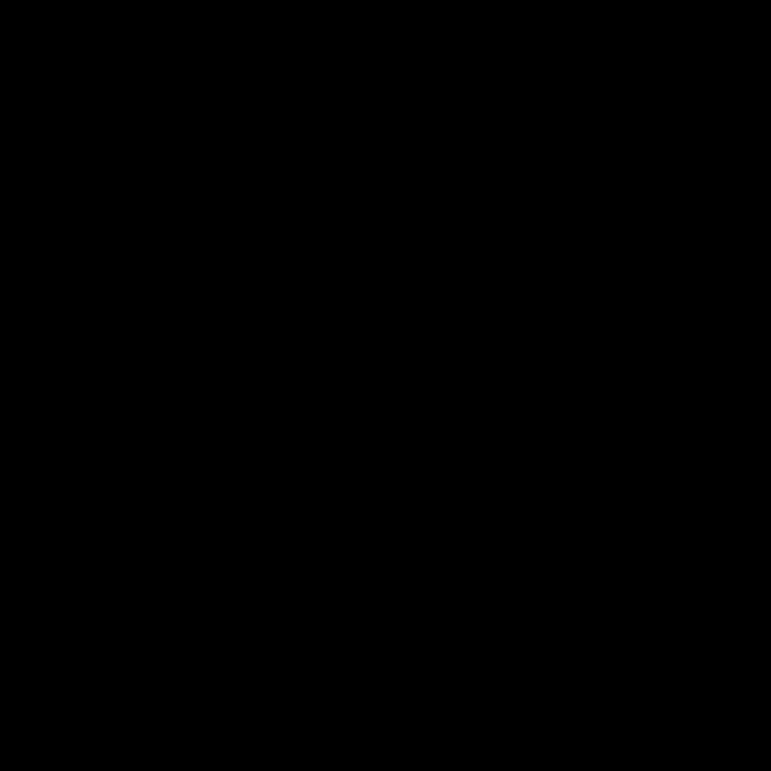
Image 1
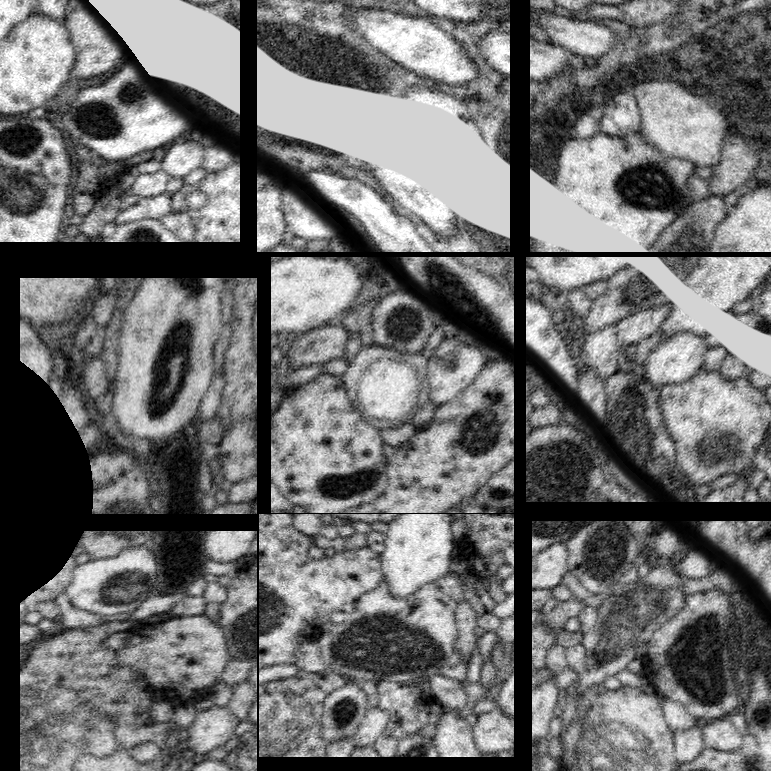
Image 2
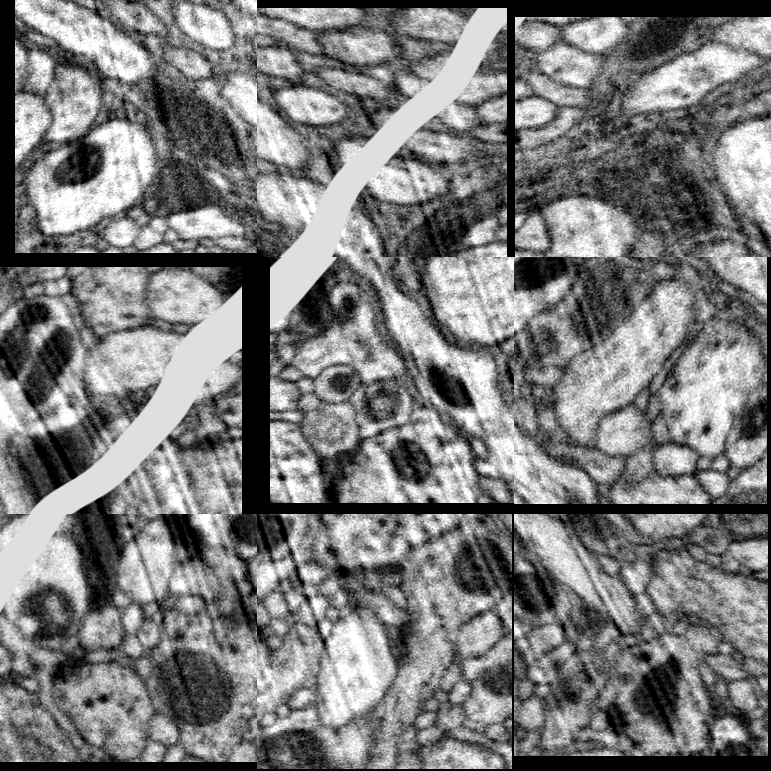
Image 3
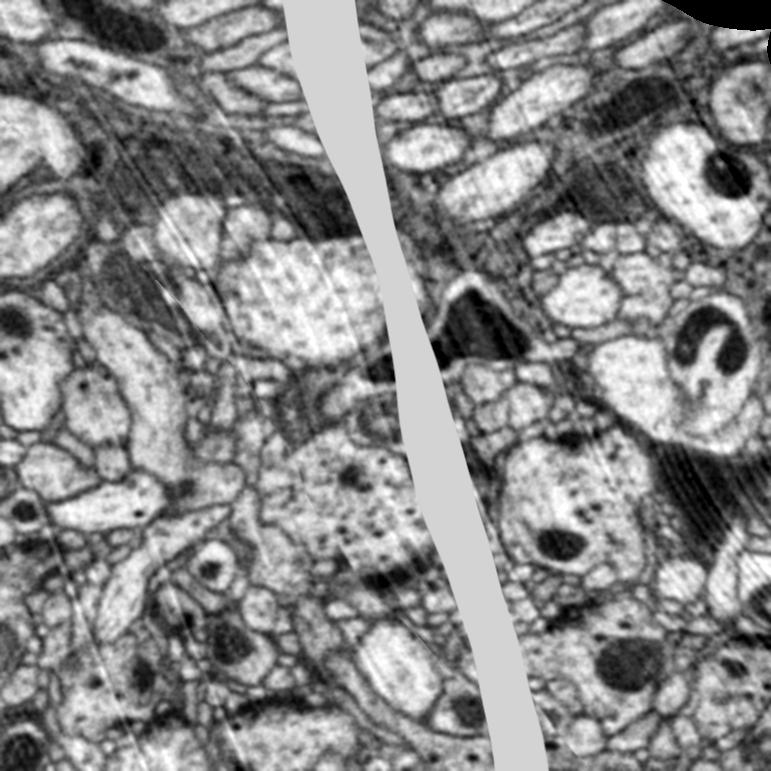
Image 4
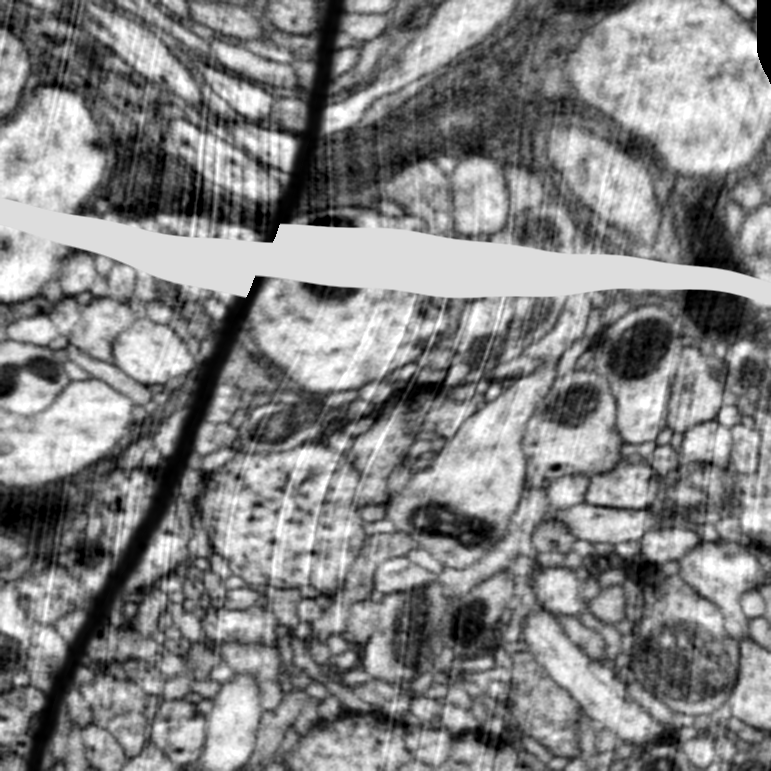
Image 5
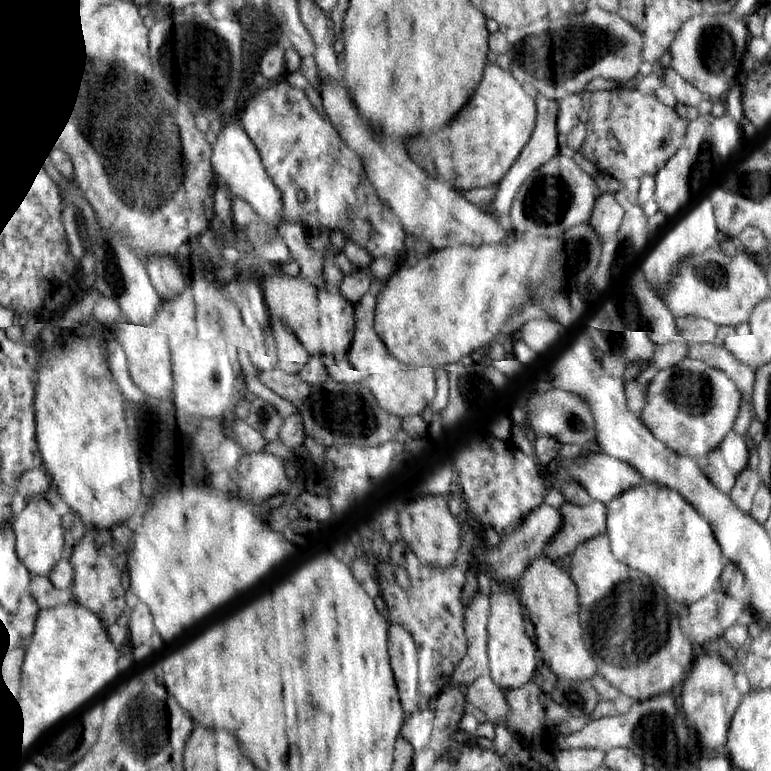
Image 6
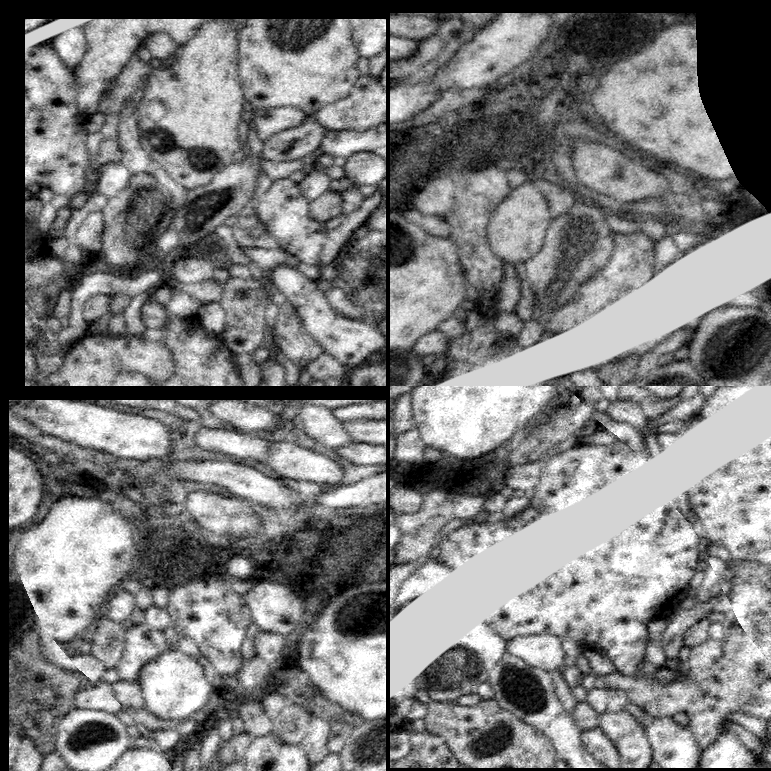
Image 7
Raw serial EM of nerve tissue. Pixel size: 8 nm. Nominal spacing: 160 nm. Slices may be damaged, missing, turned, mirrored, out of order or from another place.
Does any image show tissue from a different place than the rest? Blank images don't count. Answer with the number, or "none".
6

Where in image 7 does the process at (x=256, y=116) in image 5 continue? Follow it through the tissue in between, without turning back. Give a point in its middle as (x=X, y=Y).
(x=231, y=442)

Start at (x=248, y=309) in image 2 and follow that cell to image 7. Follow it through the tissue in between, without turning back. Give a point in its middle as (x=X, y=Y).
(x=143, y=642)

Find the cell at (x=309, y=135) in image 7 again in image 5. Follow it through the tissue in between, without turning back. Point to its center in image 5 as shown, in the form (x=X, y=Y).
(x=551, y=536)

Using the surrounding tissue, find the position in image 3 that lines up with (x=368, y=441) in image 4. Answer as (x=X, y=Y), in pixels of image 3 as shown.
(x=395, y=420)

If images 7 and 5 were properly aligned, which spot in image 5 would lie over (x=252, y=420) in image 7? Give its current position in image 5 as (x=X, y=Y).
(x=217, y=47)

